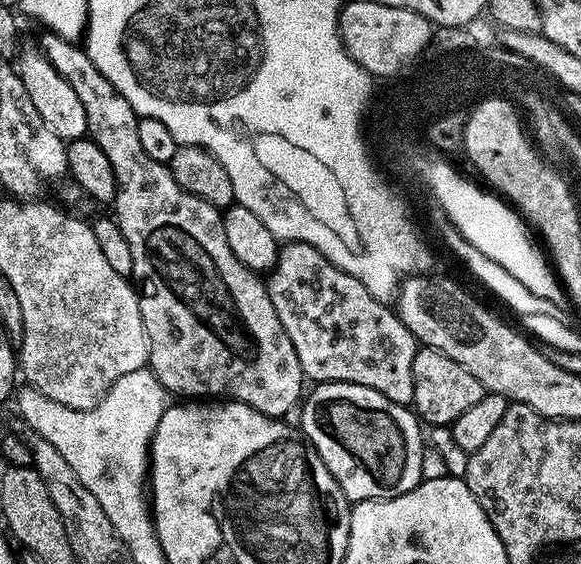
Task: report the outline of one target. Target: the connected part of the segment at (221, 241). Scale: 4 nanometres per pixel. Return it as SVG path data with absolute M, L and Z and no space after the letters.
M48 31L42 32L42 34L41 42L39 42L41 52L51 63L51 67L55 67L55 71L59 71L59 75L63 75L63 79L67 79L67 83L71 83L75 95L79 95L79 103L83 103L83 111L87 115L87 127L91 134L91 140L99 147L103 147L103 155L107 155L107 163L111 163L111 171L115 175L117 197L113 200L111 209L115 214L117 226L123 231L123 239L127 239L127 244L131 246L132 280L135 282L135 288L139 294L139 311L143 315L143 327L147 331L147 339L149 340L148 368L152 369L154 375L159 379L159 383L163 383L163 387L170 395L177 396L178 393L181 396L178 398L181 399L242 401L247 407L255 407L255 411L278 419L289 415L285 413L291 412L293 408L294 412L303 397L303 389L301 393L303 374L299 367L299 355L295 355L295 347L291 347L291 339L287 339L287 331L283 331L283 323L279 323L279 315L275 311L275 303L271 303L269 298L266 282L252 269L248 269L243 263L239 263L239 259L235 259L235 251L231 251L231 247L227 244L227 235L223 231L222 210L216 209L211 203L207 203L203 199L199 199L199 195L191 195L186 189L181 189L168 164L151 159L151 155L147 155L143 151L143 146L139 143L139 127L137 126L139 118L137 113L131 107L131 103L127 103L127 99L123 99L123 95L119 95L115 91L115 87L111 87L111 83L107 83L103 71L99 71L99 67L95 67L95 63L91 63L89 54L80 44L63 39L59 35Z

